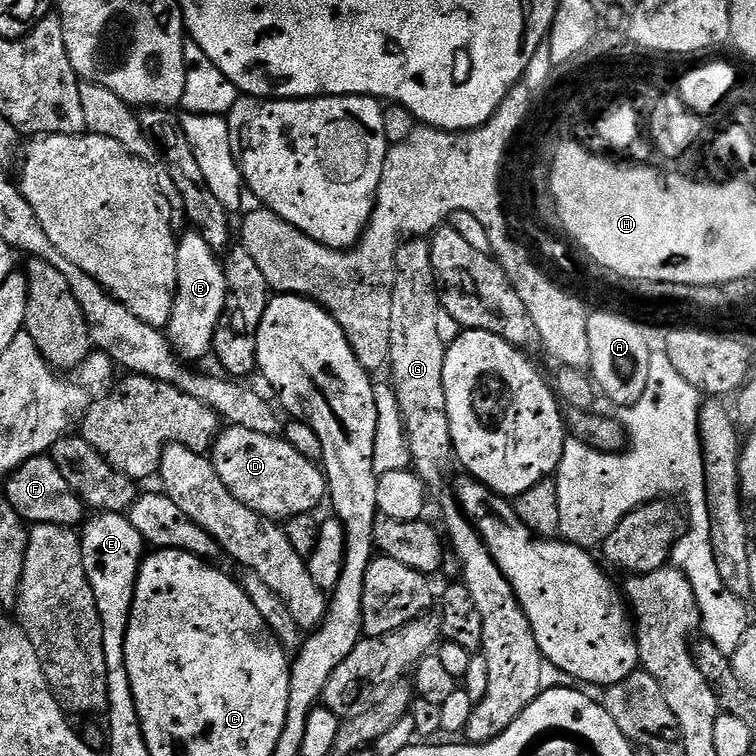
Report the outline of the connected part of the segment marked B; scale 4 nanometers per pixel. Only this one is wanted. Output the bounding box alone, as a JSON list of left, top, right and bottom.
[166,230,228,362]

